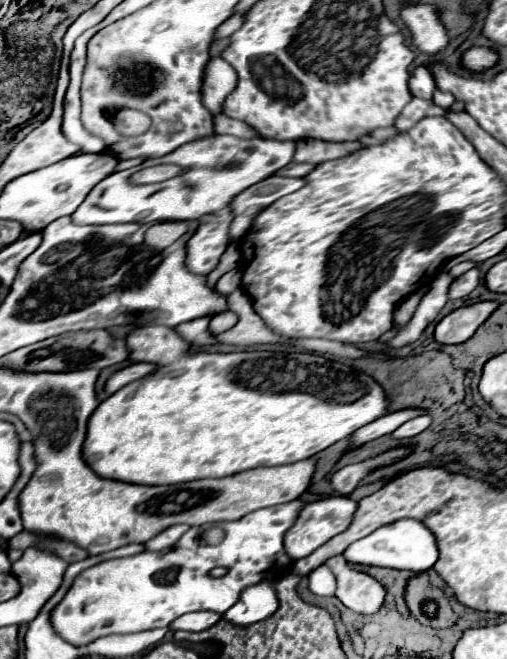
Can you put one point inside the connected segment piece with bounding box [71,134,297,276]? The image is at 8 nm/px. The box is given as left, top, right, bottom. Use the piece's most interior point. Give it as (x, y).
(203, 192)

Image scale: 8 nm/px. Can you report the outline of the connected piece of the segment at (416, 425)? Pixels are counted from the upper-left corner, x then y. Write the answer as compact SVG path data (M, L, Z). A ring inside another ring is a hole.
M427 414L417 416L417 418L411 418L411 420L407 420L405 424L401 424L401 426L393 432L393 438L399 438L399 440L403 440L403 438L413 438L413 436L417 436L419 432L423 432L429 424L431 424L431 418L429 418Z

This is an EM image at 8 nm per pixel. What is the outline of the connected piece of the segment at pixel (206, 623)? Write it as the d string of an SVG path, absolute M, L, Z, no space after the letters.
M191 612L191 614L183 614L177 620L173 620L169 624L169 628L173 632L177 630L189 630L189 632L201 632L211 628L213 624L217 624L217 620L221 618L221 614L215 612Z

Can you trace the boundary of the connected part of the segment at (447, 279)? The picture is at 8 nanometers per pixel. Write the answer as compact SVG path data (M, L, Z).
M443 272L443 274L439 274L439 276L431 282L431 292L429 292L427 296L423 296L423 300L419 302L413 320L411 320L393 340L389 340L389 346L401 348L401 346L405 346L405 344L415 342L415 340L421 336L421 332L427 328L427 324L433 322L435 316L437 316L437 314L441 312L441 308L445 306L445 302L447 302L447 288L449 288L451 280L453 280L453 278L451 278L447 272Z

